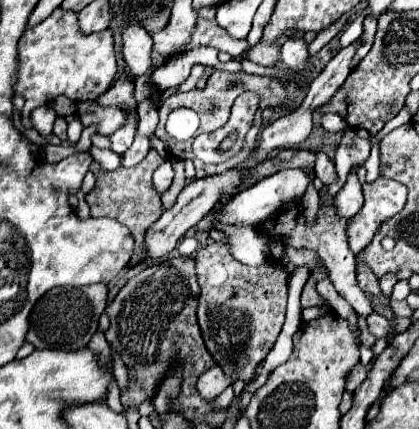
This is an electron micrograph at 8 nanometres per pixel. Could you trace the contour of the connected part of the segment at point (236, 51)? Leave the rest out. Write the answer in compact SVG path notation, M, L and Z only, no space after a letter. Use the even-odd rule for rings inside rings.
M198 18L198 26L192 34L190 48L198 46L198 44L214 46L220 52L228 52L232 58L238 58L248 46L244 40L232 38L222 26L216 24L216 20L202 20L202 18Z

